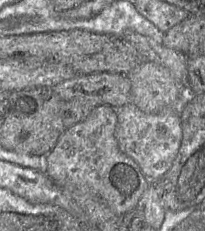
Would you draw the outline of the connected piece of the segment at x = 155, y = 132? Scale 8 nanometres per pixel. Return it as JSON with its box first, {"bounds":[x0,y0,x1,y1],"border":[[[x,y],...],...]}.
{"bounds":[115,102,182,181],"border":[[[132,102],[115,108],[115,137],[120,150],[132,158],[150,181],[159,180],[172,166],[182,142],[180,107],[167,107],[158,113],[145,113]]]}

